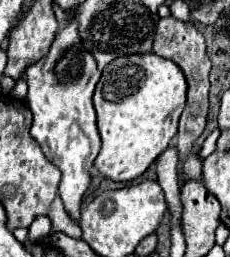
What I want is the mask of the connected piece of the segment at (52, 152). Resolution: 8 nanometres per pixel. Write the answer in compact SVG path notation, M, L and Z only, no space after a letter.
M68 23L62 31L58 31L50 53L28 67L26 99L34 115L30 135L40 143L44 155L62 171L60 197L68 215L78 223L82 197L92 183L90 167L100 151L100 135L92 105L92 93L100 79L100 69L92 55L82 47L76 27L76 23Z

